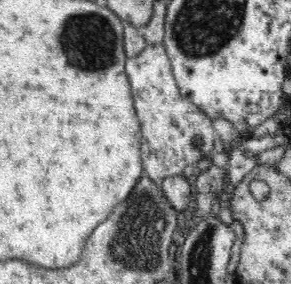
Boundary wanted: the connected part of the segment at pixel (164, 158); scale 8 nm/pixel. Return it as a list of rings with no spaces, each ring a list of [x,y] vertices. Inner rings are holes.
[[[161,43],[149,44],[143,51],[149,53],[141,52],[127,58],[125,73],[131,83],[135,111],[141,125],[140,150],[143,173],[151,181],[160,184],[169,176],[181,175],[187,165],[195,165],[209,153],[213,154],[215,135],[211,118],[181,95],[164,46]],[[195,135],[199,135],[203,141],[194,143]]]

